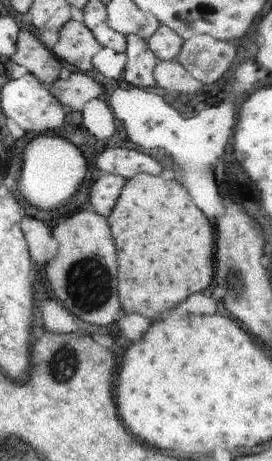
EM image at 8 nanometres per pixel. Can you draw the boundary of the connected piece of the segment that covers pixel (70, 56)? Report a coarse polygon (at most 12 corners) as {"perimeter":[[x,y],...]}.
{"perimeter":[[69,19],[51,51],[87,74],[101,47],[82,22]]}

